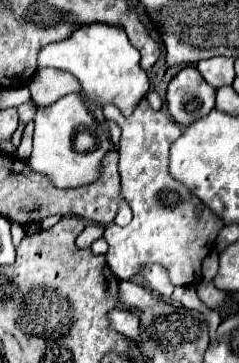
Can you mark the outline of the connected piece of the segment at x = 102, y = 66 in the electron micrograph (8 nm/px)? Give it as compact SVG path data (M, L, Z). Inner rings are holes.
M111 25L79 27L71 39L51 43L39 53L39 67L53 67L75 75L83 87L83 95L97 103L113 103L123 115L131 115L149 91L147 73L139 65L139 51L135 51L123 29Z

